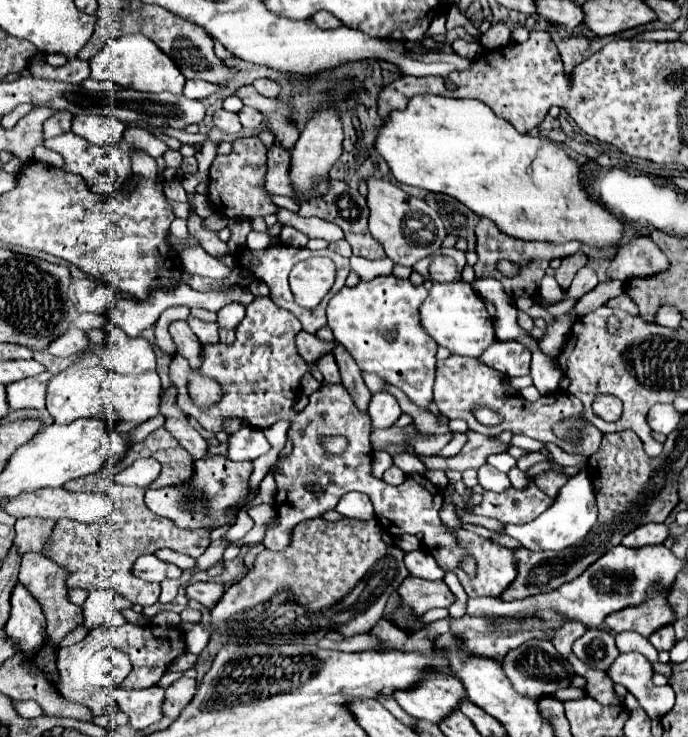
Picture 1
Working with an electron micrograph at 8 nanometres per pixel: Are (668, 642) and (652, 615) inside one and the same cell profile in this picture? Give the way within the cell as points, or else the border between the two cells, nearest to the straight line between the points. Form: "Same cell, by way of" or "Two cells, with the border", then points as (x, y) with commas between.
Two cells, with the border (647, 637), (650, 636), (652, 632), (656, 632), (658, 628), (663, 628), (666, 624), (672, 623)

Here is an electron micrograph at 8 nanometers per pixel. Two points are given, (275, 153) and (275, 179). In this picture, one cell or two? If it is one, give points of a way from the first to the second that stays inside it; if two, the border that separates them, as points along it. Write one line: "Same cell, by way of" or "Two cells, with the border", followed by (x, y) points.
Same cell, by way of (271, 166)

